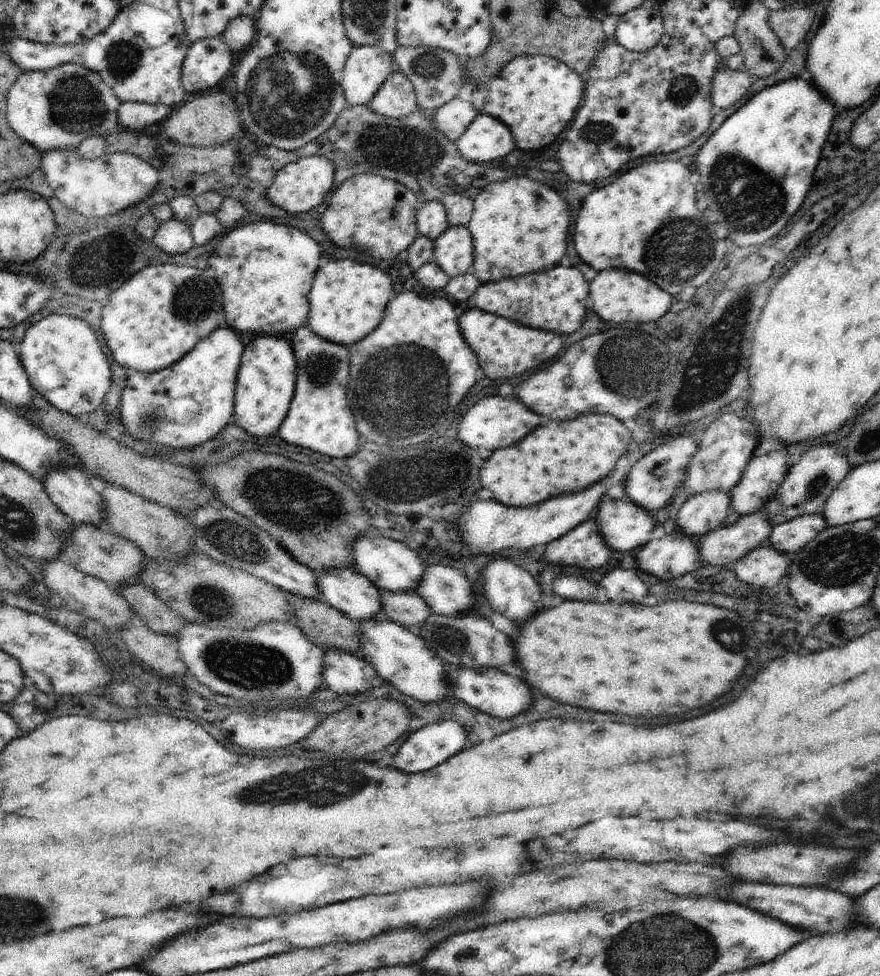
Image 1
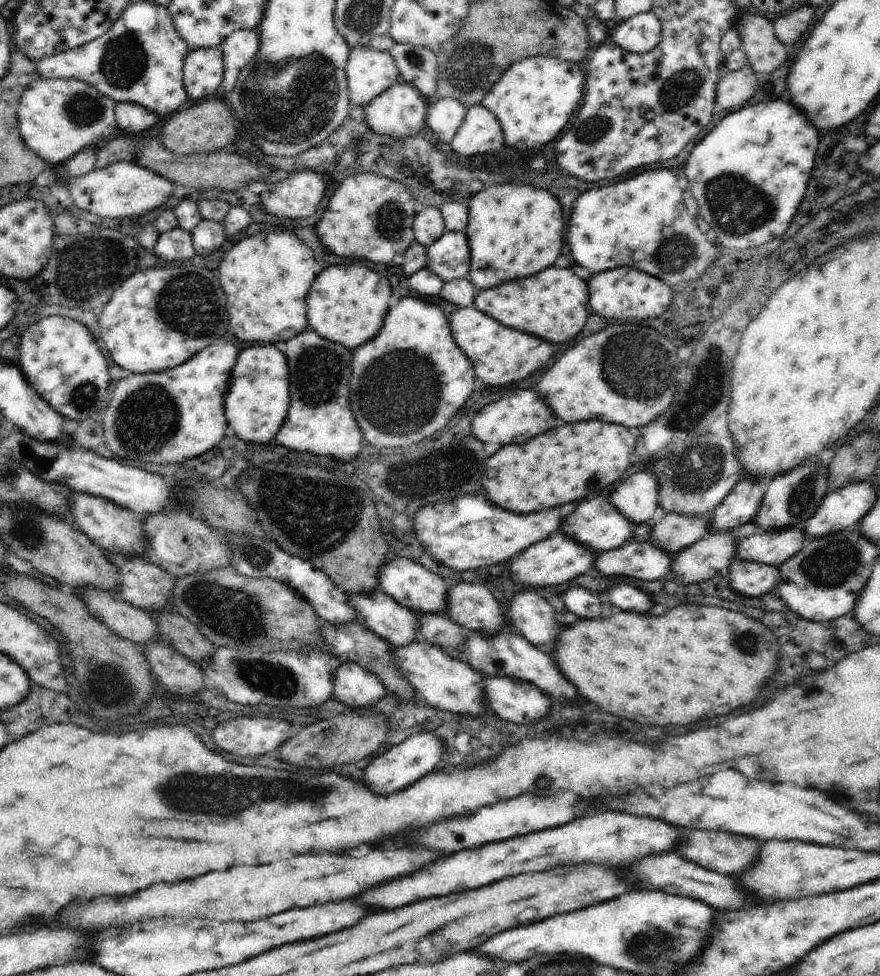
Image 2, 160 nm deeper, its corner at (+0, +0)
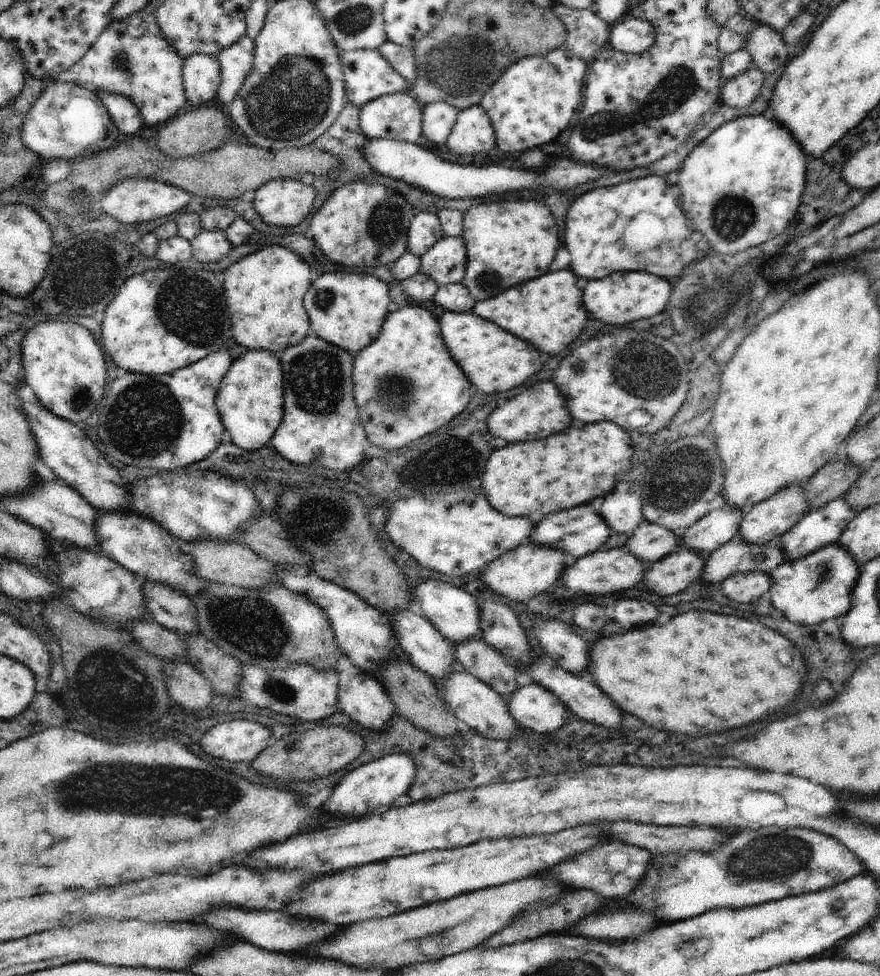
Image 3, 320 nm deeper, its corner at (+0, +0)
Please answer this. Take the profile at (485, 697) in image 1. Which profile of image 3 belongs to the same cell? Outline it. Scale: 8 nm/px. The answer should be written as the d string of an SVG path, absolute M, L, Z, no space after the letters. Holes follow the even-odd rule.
M522 681L520 688L508 698L510 714L524 728L531 728L534 732L556 732L576 716L567 709L567 706L551 690L540 686L538 683Z

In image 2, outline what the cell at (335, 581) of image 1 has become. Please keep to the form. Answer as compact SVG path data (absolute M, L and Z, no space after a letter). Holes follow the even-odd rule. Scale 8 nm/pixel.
M384 591L350 595L349 601L359 614L358 620L395 648L420 640L419 614L398 604Z

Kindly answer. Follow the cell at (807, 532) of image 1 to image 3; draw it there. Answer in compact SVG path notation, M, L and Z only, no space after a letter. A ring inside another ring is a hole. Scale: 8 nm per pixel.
M738 534L708 556L699 580L706 584L720 584L738 573L776 570L786 558L777 540L763 545L742 542Z

